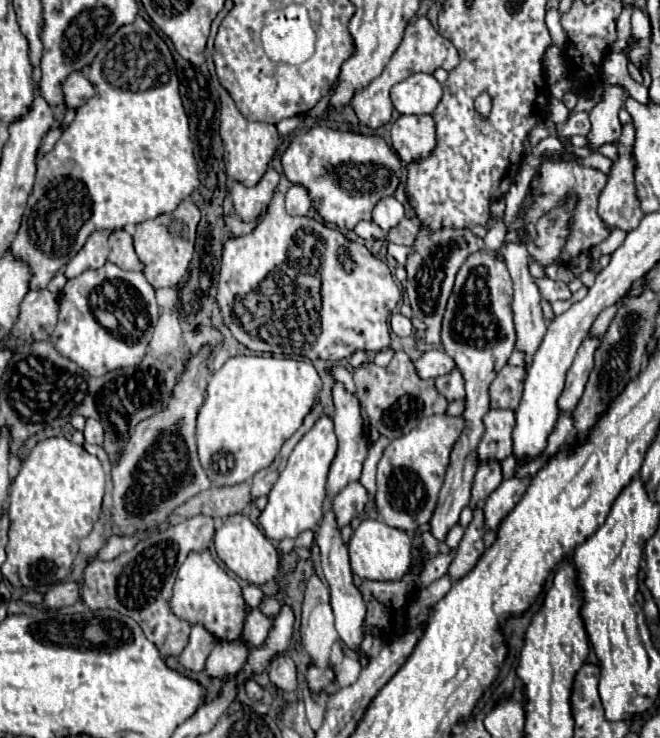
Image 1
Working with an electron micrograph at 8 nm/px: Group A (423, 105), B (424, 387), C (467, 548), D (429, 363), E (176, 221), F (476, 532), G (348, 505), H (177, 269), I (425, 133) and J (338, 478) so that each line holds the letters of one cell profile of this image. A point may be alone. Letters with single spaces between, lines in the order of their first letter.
A
B
C F
D
E H
G
I
J

